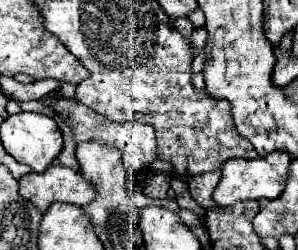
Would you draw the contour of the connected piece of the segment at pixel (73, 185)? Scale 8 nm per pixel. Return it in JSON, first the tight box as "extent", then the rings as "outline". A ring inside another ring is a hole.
{"extent":[19,164,95,214],"outline":[[[51,164],[43,174],[29,172],[19,184],[19,194],[35,204],[41,214],[45,214],[53,202],[85,206],[95,196],[93,184],[89,184],[77,170],[63,164]]]}

